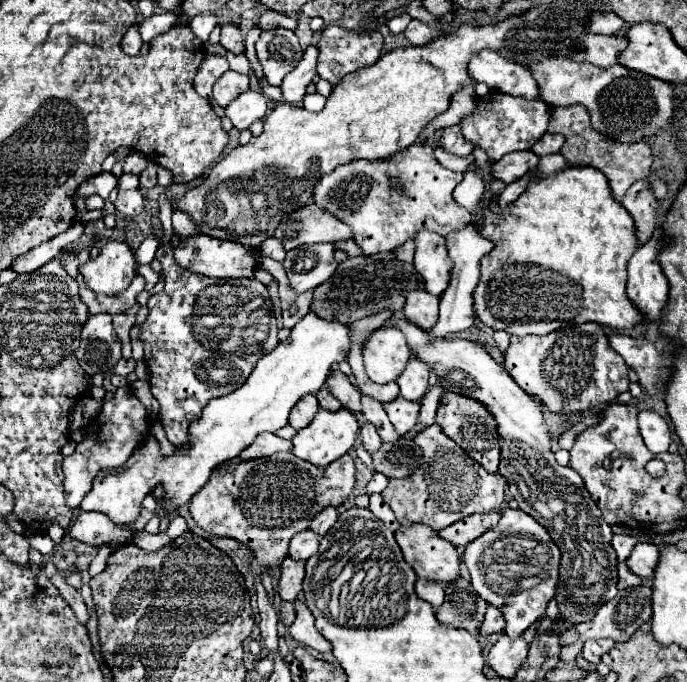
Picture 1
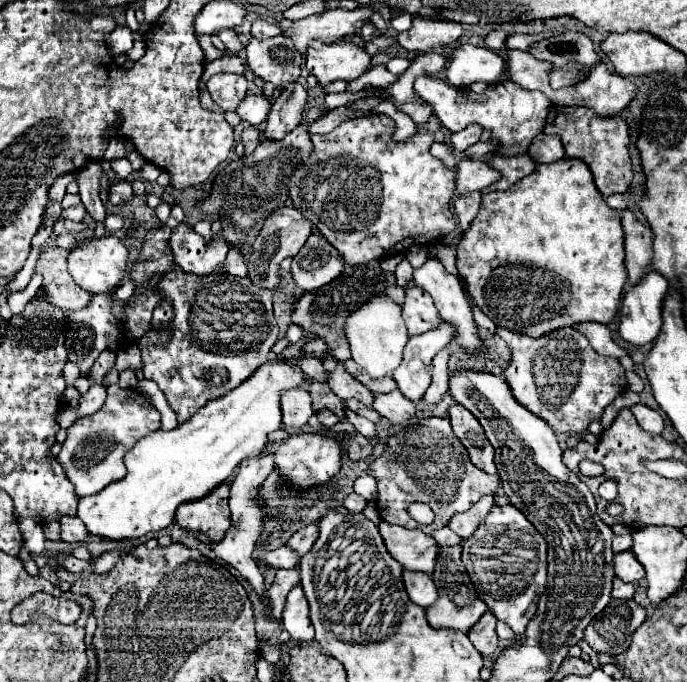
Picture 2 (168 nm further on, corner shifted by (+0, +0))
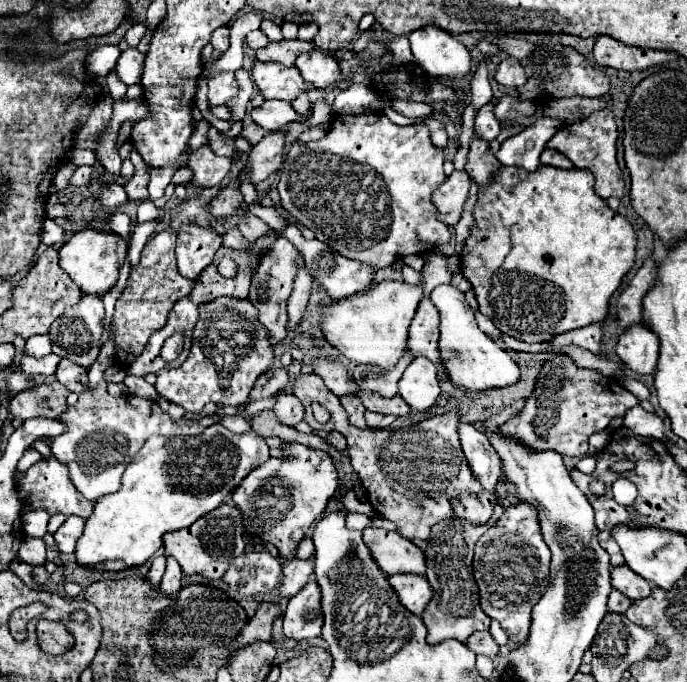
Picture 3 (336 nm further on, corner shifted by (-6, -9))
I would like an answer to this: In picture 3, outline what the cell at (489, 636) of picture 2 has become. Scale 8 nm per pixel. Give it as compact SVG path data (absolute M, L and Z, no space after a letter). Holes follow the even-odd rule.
M490 630L474 632L474 634L466 640L466 646L468 646L474 654L482 654L482 656L488 656L488 658L492 658L492 660L498 656L498 650L500 650L500 646L494 642Z

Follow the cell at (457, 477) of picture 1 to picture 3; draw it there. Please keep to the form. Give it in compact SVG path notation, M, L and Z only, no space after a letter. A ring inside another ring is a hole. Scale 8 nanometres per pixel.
M300 374L292 382L294 394L302 400L306 408L306 422L314 430L338 430L346 436L350 448L352 468L360 476L360 484L368 490L368 502L374 506L376 514L394 522L404 538L428 540L432 526L444 518L452 518L450 496L454 490L464 490L472 494L484 492L484 488L474 478L464 452L458 442L458 414L448 412L442 416L428 418L420 424L406 426L400 430L360 430L348 424L346 412L340 398L328 392L320 376ZM319 402L330 412L330 420L320 424L313 417L312 403Z

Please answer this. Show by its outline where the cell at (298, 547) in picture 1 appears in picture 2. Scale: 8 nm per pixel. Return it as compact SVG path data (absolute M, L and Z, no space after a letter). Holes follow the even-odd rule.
M286 545L284 547L278 547L278 549L274 549L274 551L268 551L262 559L260 559L260 563L264 565L268 565L268 567L274 567L274 569L292 569L292 567L296 567L296 563L298 563L298 555L294 555L294 551L290 551Z

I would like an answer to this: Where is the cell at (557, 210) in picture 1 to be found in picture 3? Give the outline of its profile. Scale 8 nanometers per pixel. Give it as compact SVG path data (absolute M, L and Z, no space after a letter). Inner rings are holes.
M512 166L502 168L500 172L496 172L496 180L488 188L480 188L478 202L474 206L474 218L478 224L472 230L470 238L466 240L464 252L460 254L460 270L462 270L464 278L472 284L474 292L478 294L480 312L484 316L488 316L500 328L500 332L504 332L512 338L518 338L522 342L530 342L530 344L532 342L550 342L558 334L564 334L564 332L570 332L576 328L584 328L588 324L600 324L608 318L610 298L622 284L622 278L634 266L636 234L624 216L612 212L608 208L608 204L600 196L596 196L594 176L588 170L584 170L584 168L582 170L580 168L560 170L560 168L552 168L552 166L540 166L536 172L524 172L522 168L512 168Z

